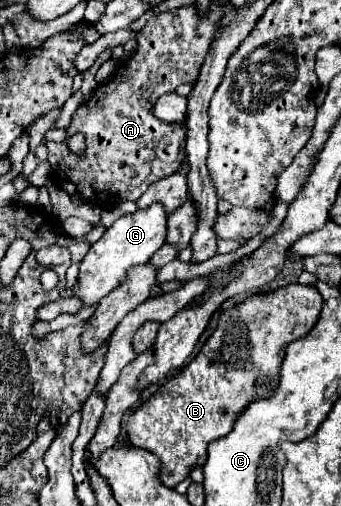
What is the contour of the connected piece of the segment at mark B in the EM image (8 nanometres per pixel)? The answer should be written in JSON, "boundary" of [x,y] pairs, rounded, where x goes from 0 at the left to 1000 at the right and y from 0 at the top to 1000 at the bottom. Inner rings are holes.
{"boundary":[[[859,559],[842,567],[818,567],[812,575],[754,579],[724,587],[713,599],[695,599],[689,607],[642,623],[636,650],[601,674],[578,706],[554,721],[543,721],[513,745],[484,753],[466,765],[466,773],[378,824],[372,860],[384,879],[425,883],[431,891],[466,903],[472,951],[490,962],[513,962],[543,943],[554,943],[554,935],[572,923],[595,923],[607,879],[677,856],[689,824],[701,824],[742,792],[760,792],[806,777],[818,761],[818,729],[836,709],[842,682],[877,666],[894,666],[924,646],[941,611],[947,611],[947,587],[935,583],[935,575],[918,563],[883,563],[883,559]]]}

